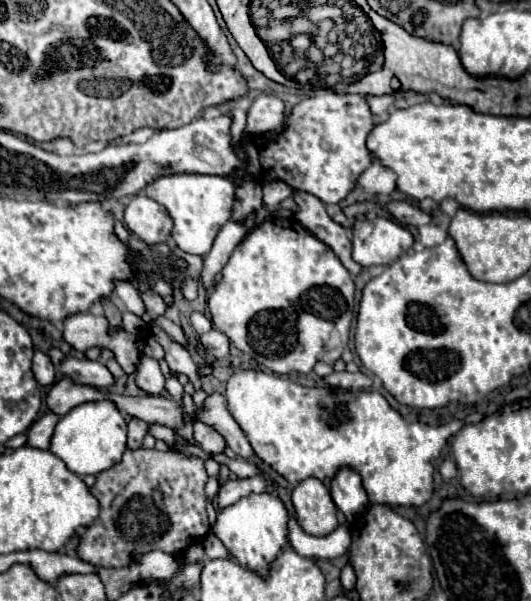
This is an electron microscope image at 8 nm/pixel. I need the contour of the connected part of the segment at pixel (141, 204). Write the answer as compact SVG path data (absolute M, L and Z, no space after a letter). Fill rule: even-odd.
M138 194L130 200L124 210L124 224L148 244L164 242L172 230L172 218L166 208L146 194Z

